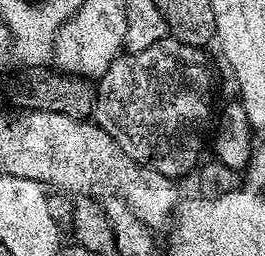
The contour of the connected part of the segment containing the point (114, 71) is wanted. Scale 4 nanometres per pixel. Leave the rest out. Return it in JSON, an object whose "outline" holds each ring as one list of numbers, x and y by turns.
{"outline":[[166,38,155,46,147,46,147,50,118,56,100,80,96,81,97,97,92,119,103,130,107,130,107,134,119,142,119,150,123,150,123,154,135,162,174,178,185,176,189,171,192,173,202,159,205,127,213,112,213,72,205,61,205,54,202,49,193,48,190,44]]}

